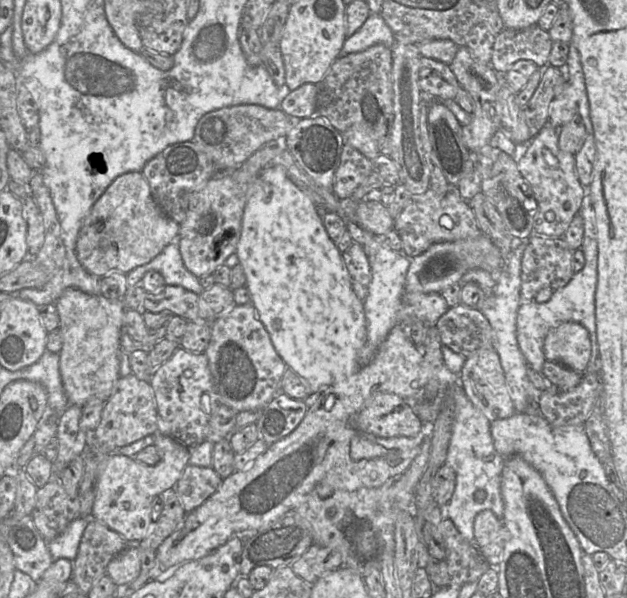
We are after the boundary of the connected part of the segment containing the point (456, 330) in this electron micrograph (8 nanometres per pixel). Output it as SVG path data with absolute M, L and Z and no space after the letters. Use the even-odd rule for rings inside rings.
M459 304L449 308L435 326L442 345L466 358L459 374L459 382L471 403L490 422L515 415L516 410L506 387L500 358L494 349L493 331L485 316L475 307Z

